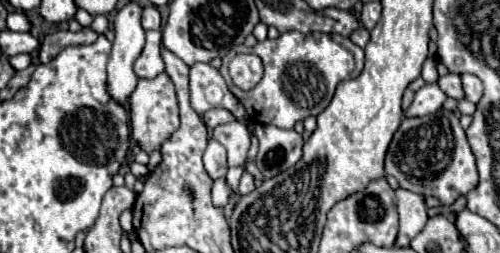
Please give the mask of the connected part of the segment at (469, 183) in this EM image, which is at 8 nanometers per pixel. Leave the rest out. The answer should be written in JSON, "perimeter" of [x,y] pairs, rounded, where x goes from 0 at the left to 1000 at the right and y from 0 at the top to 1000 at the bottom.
{"perimeter":[[[878,431],[870,455],[850,462],[810,462],[802,478],[802,502],[774,589],[770,684],[786,692],[814,755],[874,779],[882,810],[910,802],[910,787],[950,747],[958,723],[950,613],[918,494],[918,462],[894,431]]]}

